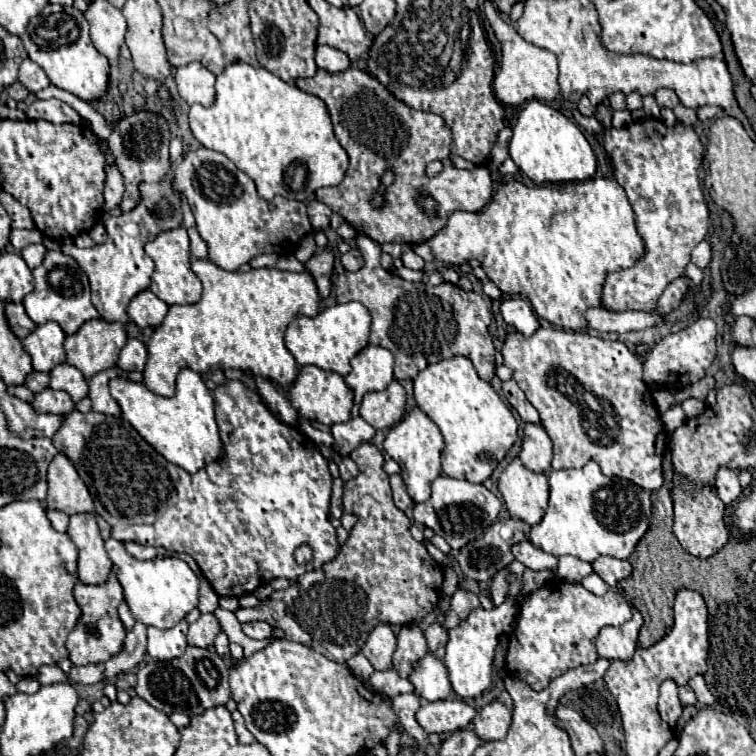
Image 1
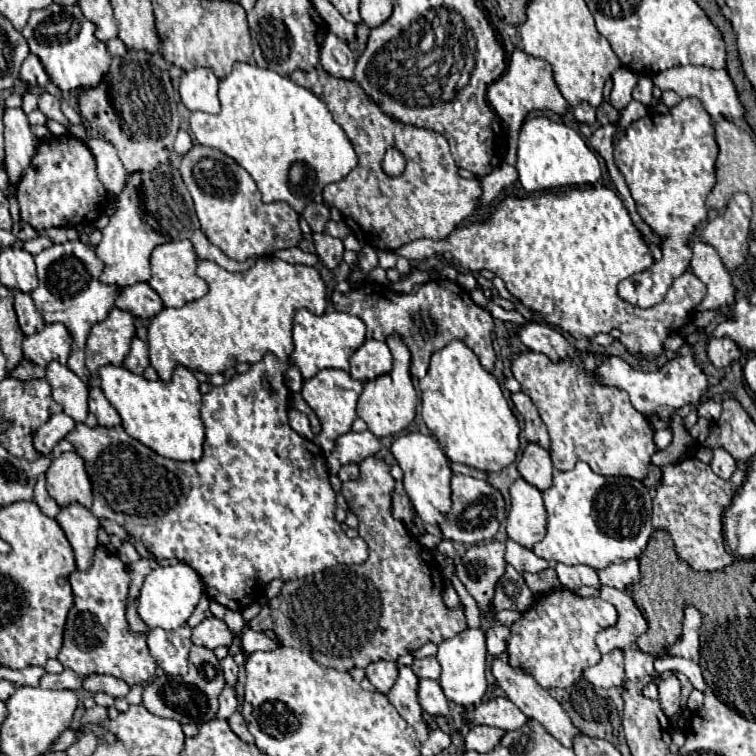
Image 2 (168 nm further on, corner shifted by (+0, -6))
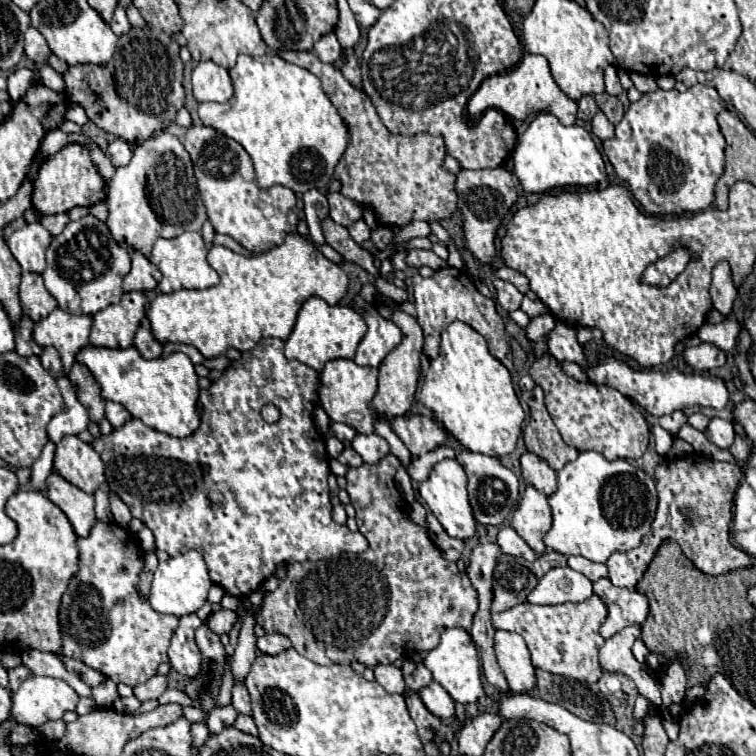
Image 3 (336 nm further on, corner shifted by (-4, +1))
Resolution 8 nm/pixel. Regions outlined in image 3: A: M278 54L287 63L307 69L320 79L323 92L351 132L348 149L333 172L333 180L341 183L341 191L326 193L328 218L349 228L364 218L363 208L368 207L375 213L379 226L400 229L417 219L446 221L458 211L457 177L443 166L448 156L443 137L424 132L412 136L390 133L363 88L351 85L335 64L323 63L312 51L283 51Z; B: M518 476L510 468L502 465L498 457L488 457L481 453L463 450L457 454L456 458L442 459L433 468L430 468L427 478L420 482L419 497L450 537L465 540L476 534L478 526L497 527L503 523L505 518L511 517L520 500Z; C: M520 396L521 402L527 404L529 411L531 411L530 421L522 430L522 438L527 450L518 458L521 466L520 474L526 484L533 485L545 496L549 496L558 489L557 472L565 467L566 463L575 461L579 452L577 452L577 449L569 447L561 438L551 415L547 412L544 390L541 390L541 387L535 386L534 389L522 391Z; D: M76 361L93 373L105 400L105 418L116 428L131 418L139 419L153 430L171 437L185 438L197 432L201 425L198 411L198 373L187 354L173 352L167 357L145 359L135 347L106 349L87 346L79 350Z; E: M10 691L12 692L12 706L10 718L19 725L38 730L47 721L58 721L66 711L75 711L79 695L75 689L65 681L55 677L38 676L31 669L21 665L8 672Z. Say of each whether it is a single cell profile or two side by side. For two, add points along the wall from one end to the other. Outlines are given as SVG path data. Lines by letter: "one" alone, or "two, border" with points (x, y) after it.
A: two, border (340, 191), (358, 203), (362, 208)
B: two, border (456, 458), (455, 460), (467, 478), (468, 503), (471, 507), (472, 517), (478, 525)
C: two, border (527, 450), (540, 456), (556, 472)
D: two, border (106, 400), (117, 402), (132, 417)
E: two, border (35, 675), (30, 675), (12, 693)

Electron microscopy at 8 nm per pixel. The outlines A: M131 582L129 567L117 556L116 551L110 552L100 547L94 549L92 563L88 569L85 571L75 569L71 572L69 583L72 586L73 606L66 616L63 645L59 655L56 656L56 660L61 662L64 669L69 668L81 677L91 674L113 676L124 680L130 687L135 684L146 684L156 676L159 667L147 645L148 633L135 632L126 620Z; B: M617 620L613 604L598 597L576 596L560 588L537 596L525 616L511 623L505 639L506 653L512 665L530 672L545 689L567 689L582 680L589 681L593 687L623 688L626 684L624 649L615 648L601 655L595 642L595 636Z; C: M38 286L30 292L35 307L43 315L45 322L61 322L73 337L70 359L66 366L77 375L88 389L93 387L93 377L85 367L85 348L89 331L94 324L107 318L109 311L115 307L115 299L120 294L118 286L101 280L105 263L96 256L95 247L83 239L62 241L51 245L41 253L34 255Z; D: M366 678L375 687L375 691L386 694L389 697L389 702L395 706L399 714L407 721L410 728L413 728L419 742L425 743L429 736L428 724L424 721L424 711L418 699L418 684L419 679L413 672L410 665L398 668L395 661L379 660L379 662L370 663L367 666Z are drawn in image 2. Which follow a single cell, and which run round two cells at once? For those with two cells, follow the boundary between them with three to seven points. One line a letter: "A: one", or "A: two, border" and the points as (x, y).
A: one
B: two, border (602, 655), (596, 663), (583, 673), (584, 679)
C: one
D: two, border (400, 669), (394, 682), (387, 694)

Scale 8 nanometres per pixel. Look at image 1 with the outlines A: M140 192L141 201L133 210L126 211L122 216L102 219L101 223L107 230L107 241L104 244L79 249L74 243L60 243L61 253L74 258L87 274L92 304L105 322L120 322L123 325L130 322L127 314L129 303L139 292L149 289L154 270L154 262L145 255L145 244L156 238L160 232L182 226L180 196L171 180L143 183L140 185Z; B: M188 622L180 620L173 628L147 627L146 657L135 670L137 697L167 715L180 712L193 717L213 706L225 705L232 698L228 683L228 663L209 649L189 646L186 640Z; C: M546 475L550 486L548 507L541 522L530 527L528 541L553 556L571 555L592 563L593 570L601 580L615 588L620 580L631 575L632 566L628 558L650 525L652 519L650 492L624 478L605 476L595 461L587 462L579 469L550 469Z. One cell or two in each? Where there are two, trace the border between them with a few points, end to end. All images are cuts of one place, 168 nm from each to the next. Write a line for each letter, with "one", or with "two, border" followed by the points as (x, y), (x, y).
A: one
B: two, border (188, 645), (183, 653), (171, 659), (160, 660), (147, 656)
C: two, border (627, 559), (619, 559), (601, 554), (591, 562)

